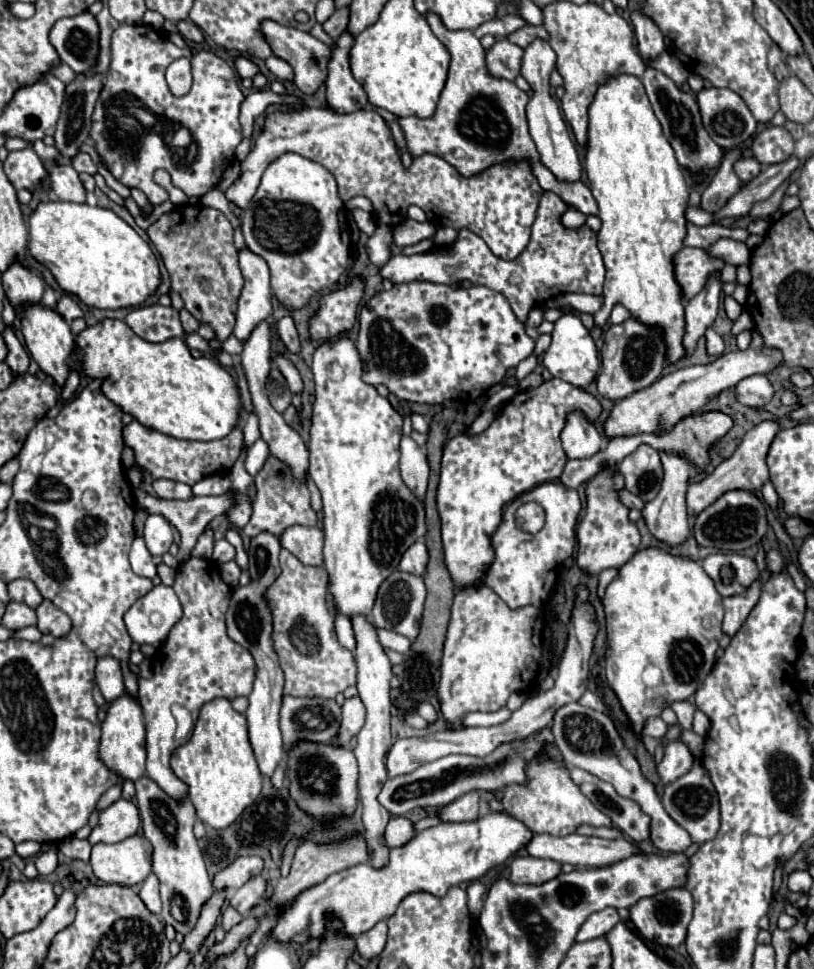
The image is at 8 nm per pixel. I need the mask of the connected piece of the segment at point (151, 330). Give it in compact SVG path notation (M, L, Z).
M159 303L149 307L133 309L125 323L145 341L163 343L171 337L183 337L183 327L179 321L179 311L173 307L163 307Z

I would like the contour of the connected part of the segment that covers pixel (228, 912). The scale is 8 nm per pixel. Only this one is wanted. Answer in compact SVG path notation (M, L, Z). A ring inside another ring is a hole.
M229 905L229 907L223 911L223 921L221 921L221 923L223 923L225 931L229 931L229 929L231 929L233 925L237 925L241 919L243 919L243 915L241 915L241 913L237 913L237 909Z

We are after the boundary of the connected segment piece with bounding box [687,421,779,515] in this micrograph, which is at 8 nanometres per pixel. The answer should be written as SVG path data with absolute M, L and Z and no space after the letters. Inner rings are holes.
M763 421L755 429L747 431L743 441L739 443L735 453L727 461L717 465L715 471L707 479L691 483L691 489L687 491L687 513L689 515L699 515L703 509L707 509L711 503L715 503L723 493L733 491L733 489L743 489L743 491L749 491L749 493L761 491L761 487L769 479L765 457L767 457L769 445L771 445L773 437L777 435L777 431L779 431L779 425L775 421ZM749 471L751 471L751 477L749 477Z

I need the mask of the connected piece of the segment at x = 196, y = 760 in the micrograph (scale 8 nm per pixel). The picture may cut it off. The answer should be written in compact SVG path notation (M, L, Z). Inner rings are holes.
M215 699L215 701L209 701L207 705L201 707L201 713L195 723L191 739L185 745L177 747L175 755L177 757L171 757L171 767L173 767L175 775L189 785L189 799L195 805L197 817L203 823L207 823L209 827L223 829L223 827L231 825L251 803L255 803L259 799L261 773L259 773L257 759L255 759L255 753L249 743L247 719L243 713L237 713L231 707L229 699Z

